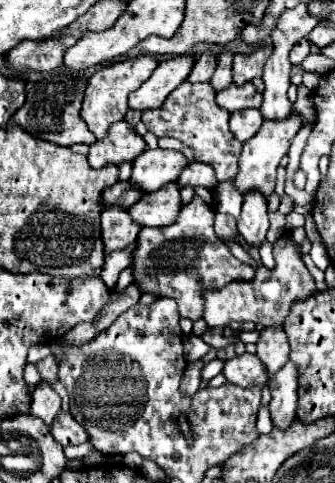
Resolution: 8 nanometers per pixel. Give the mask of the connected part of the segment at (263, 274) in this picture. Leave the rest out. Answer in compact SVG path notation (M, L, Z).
M282 234L278 238L278 242L274 244L274 260L276 260L276 266L272 270L258 264L256 276L250 282L232 282L220 290L204 292L204 298L206 298L204 320L206 320L206 324L210 328L216 328L216 326L226 328L232 322L254 322L264 328L282 326L292 302L308 298L318 292L310 272L302 264L300 254L292 244L290 234Z

